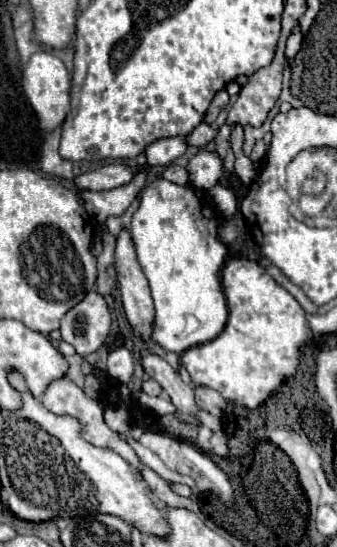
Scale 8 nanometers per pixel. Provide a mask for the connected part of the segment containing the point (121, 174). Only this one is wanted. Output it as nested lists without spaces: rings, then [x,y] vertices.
[[[107,164],[97,170],[79,174],[73,178],[73,184],[83,190],[111,190],[117,186],[123,186],[133,180],[133,170],[125,164]]]

